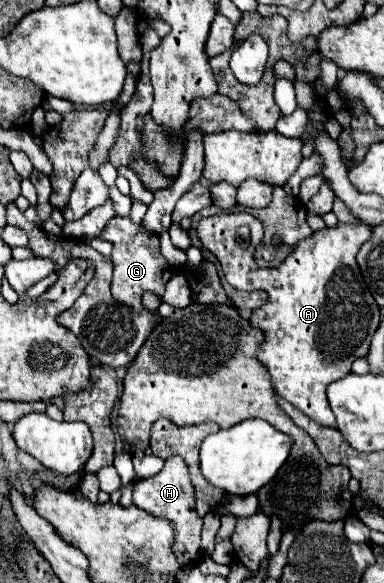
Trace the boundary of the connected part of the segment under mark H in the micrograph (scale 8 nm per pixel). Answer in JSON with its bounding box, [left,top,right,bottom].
[133,456,203,566]

